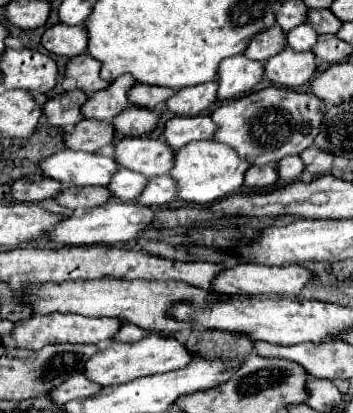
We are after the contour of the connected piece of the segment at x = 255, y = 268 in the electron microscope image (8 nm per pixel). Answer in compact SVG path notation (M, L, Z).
M228 263L224 273L212 281L212 289L224 295L234 293L298 293L310 281L312 273L304 267L266 267L252 263Z

